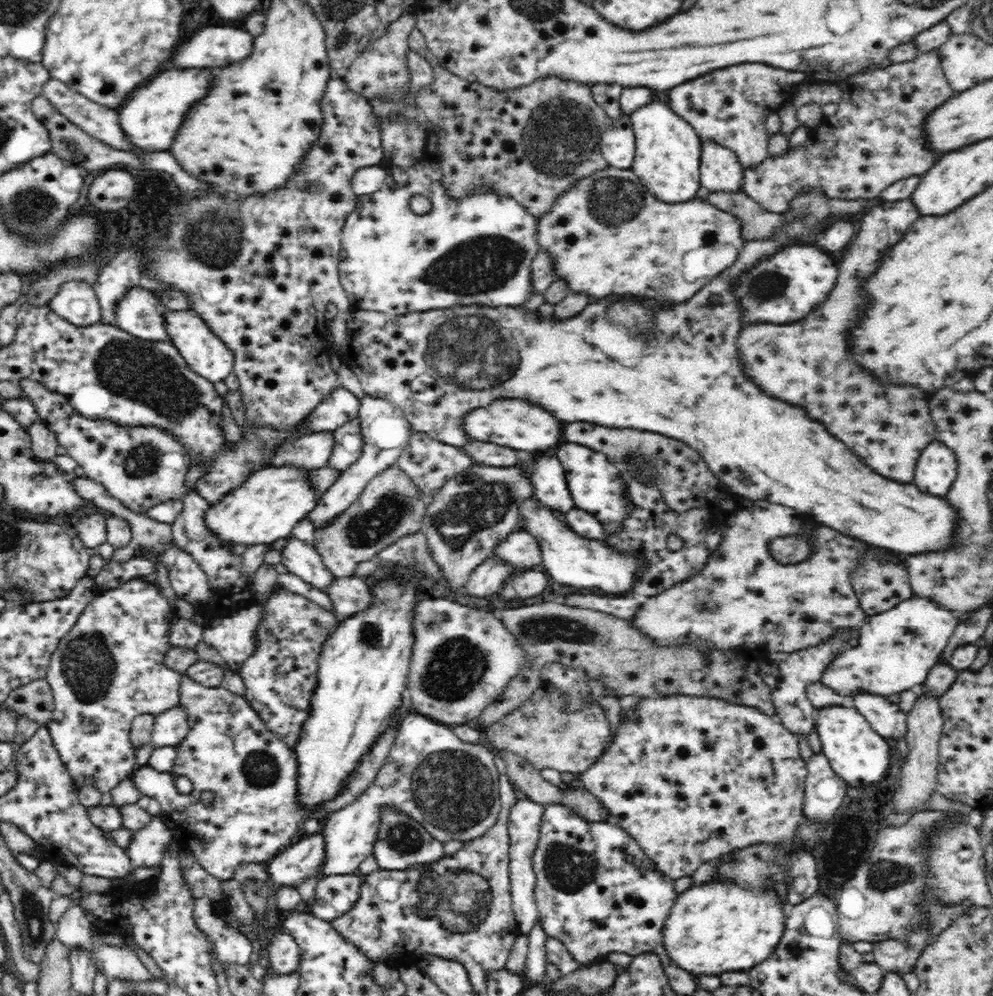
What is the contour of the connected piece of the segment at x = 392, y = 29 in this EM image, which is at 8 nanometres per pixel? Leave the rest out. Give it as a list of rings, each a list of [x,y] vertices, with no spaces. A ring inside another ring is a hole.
[[[404,13],[399,19],[392,21],[382,38],[377,38],[366,47],[349,66],[344,80],[354,92],[367,99],[379,96],[390,98],[404,98],[408,90],[408,67],[406,67],[406,52],[408,52],[408,37],[416,24],[416,19],[410,13]]]

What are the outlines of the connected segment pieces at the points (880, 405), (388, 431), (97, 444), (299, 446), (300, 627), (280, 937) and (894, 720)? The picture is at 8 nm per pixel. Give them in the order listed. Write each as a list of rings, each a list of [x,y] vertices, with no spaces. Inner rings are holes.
[[[912,199],[883,201],[880,206],[868,210],[857,224],[854,244],[849,244],[850,248],[846,248],[846,254],[840,262],[838,286],[830,292],[826,302],[819,304],[816,310],[799,321],[786,324],[770,322],[747,324],[737,338],[744,372],[762,388],[762,391],[772,394],[774,398],[802,406],[808,412],[808,416],[814,418],[814,422],[824,425],[830,434],[844,442],[844,445],[848,446],[848,449],[851,449],[865,465],[884,478],[896,478],[896,482],[913,482],[916,463],[922,450],[936,440],[936,426],[930,413],[931,394],[912,384],[896,385],[880,381],[877,376],[869,373],[868,368],[862,368],[856,362],[850,354],[852,348],[848,344],[850,330],[858,324],[860,310],[866,306],[868,300],[866,296],[862,296],[864,294],[862,284],[876,272],[880,256],[892,244],[902,240],[904,230],[908,230],[908,226],[912,226],[912,222],[918,217]]]
[[[364,396],[364,400],[360,404],[359,416],[361,431],[364,439],[364,448],[362,456],[351,464],[339,477],[332,486],[321,493],[318,504],[310,511],[309,520],[313,523],[316,529],[322,529],[334,522],[338,516],[344,514],[344,511],[353,503],[356,502],[360,492],[364,490],[364,486],[384,468],[396,463],[402,455],[404,448],[408,445],[409,438],[414,430],[408,419],[404,417],[402,410],[378,398],[369,398]]]
[[[28,378],[19,385],[35,406],[40,421],[55,433],[66,455],[83,468],[84,476],[104,485],[126,508],[146,516],[150,508],[167,500],[183,500],[193,490],[185,483],[192,466],[188,452],[164,430],[118,427],[106,420],[89,420],[72,409],[66,396]]]
[[[330,431],[310,433],[293,441],[278,448],[274,458],[269,461],[270,466],[291,464],[315,470],[328,465],[328,461],[332,458],[335,440]]]
[[[287,589],[272,594],[262,605],[265,617],[255,632],[259,645],[254,656],[241,666],[240,675],[246,685],[244,695],[264,725],[293,749],[300,738],[302,722],[310,712],[310,696],[316,688],[317,663],[326,640],[326,628],[338,622],[334,612],[323,610]]]
[[[277,933],[268,947],[270,966],[279,976],[295,973],[301,964],[301,950],[289,933]]]
[[[868,693],[853,696],[854,707],[865,716],[872,730],[884,738],[904,739],[907,735],[906,709],[892,703],[886,697]]]

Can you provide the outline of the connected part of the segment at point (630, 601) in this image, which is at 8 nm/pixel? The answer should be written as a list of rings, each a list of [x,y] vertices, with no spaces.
[[[584,596],[584,600],[568,600],[564,598],[564,602],[568,607],[578,609],[588,609],[592,611],[600,611],[610,614],[616,618],[630,620],[636,612],[638,612],[639,604],[636,604],[634,596]]]

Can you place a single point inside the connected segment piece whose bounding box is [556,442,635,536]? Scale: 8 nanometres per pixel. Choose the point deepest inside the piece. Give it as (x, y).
(595, 484)

